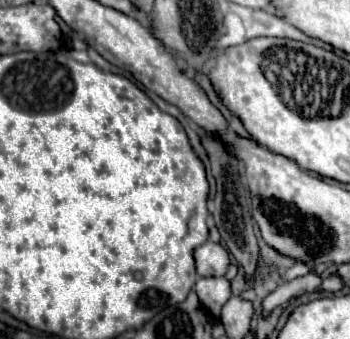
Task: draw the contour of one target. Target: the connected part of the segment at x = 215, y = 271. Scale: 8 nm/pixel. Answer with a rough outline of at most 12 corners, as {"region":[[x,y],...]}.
{"region":[[213,241],[193,251],[199,277],[223,277],[229,253]]}

